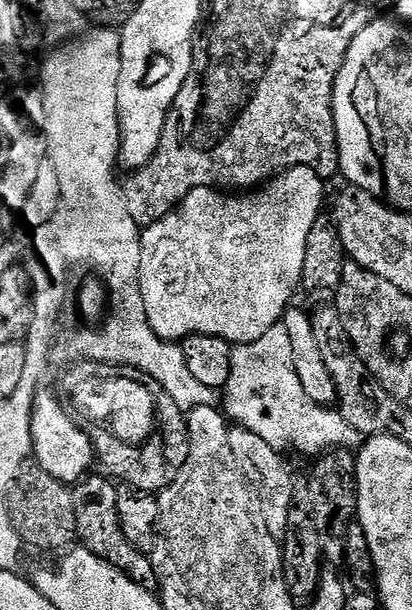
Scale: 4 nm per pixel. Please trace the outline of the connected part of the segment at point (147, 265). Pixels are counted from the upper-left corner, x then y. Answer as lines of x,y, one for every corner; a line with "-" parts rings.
297,166
270,179
261,188
253,192
242,192
237,196
219,192
214,188
196,188
188,192
188,196
184,196
181,202
173,210
169,210
160,221
145,227
142,230
142,251
140,252
140,288
146,309
146,319
150,322
154,333
163,340
171,340
170,338
183,340
192,334
207,334
213,338
223,338
225,342
231,344
245,344
255,342
260,336
275,329
279,325
282,314
291,305
290,297
293,296
294,289
296,291
299,289
302,280
308,232
312,232
316,220
323,213
322,186
324,186
323,179
319,178
316,171
312,168

